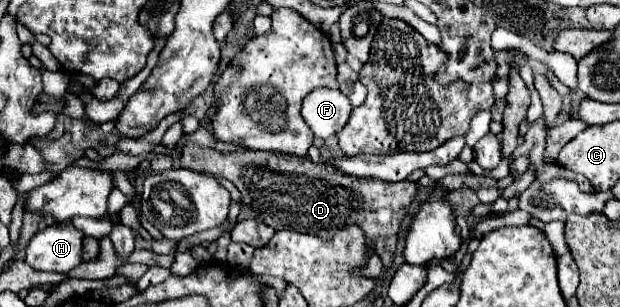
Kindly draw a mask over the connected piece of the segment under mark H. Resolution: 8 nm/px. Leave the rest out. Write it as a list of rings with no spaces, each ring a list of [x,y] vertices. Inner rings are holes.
[[[69,220],[63,224],[59,222],[53,226],[47,226],[31,238],[31,242],[27,246],[25,262],[33,270],[41,270],[41,272],[69,272],[83,262],[83,238],[85,238],[85,234],[79,228],[75,228]]]

